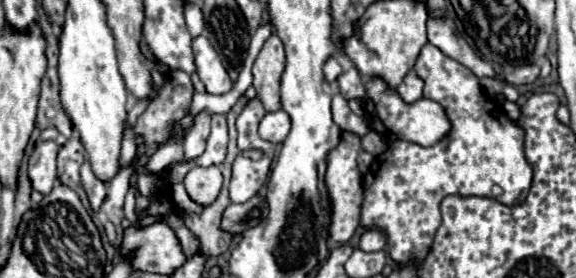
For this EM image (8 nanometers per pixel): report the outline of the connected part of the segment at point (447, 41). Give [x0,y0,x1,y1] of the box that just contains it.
[427,17,495,77]

